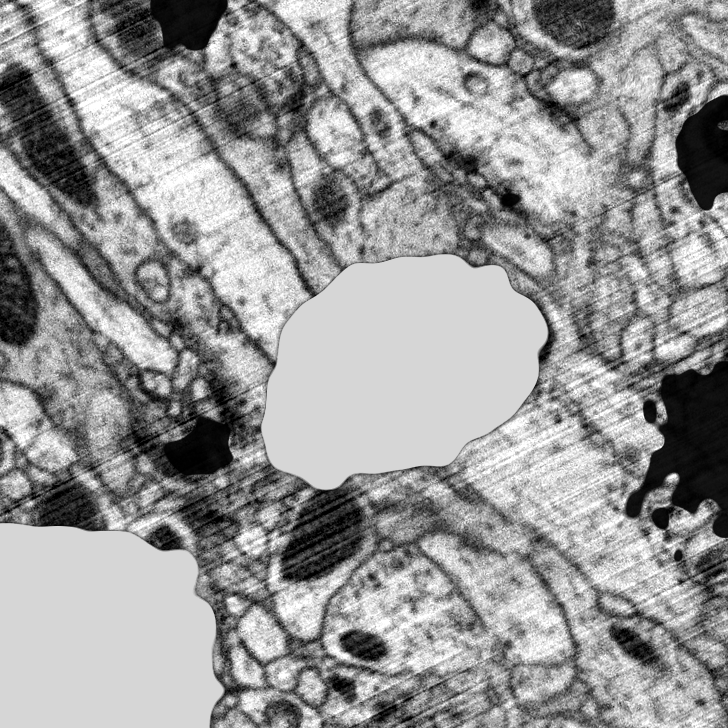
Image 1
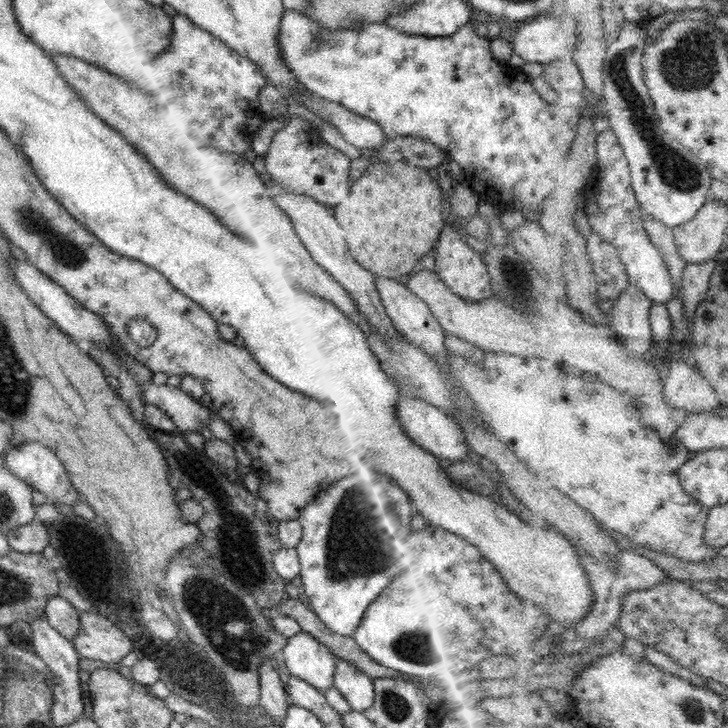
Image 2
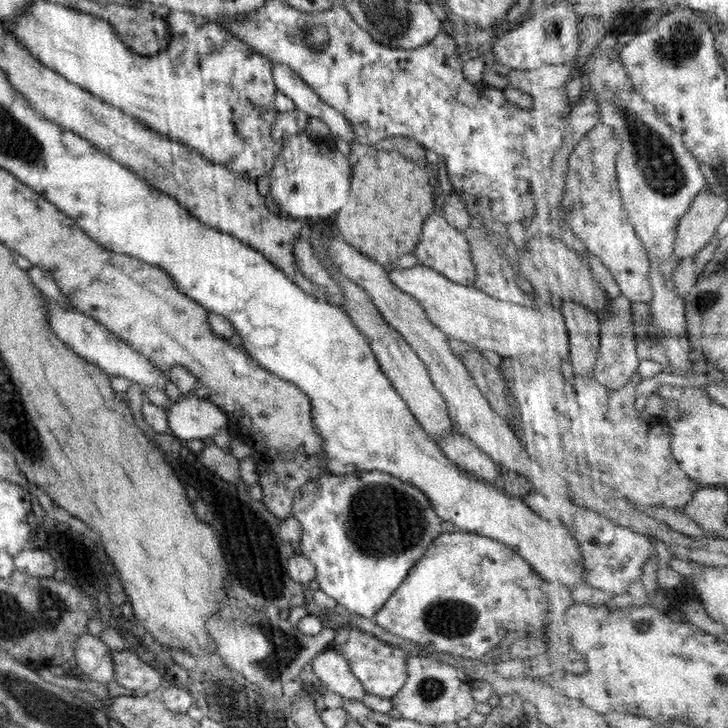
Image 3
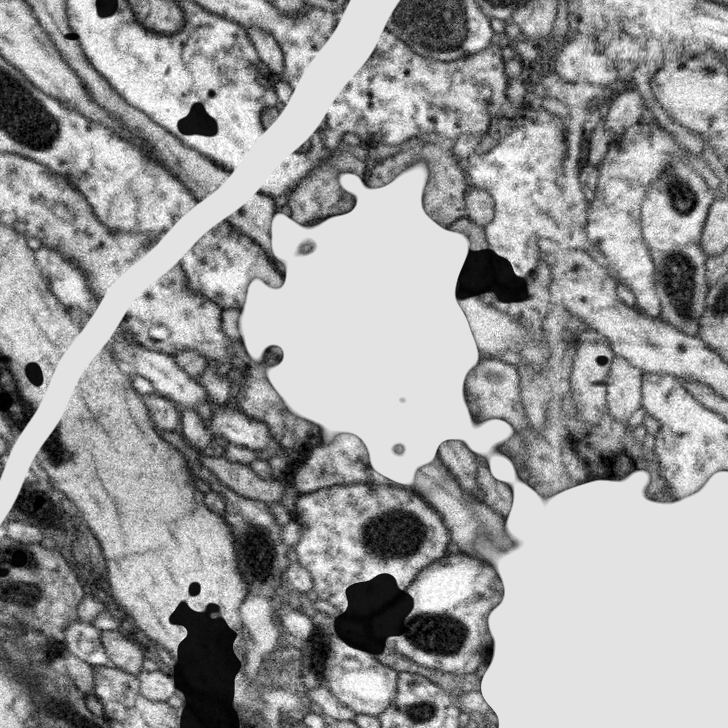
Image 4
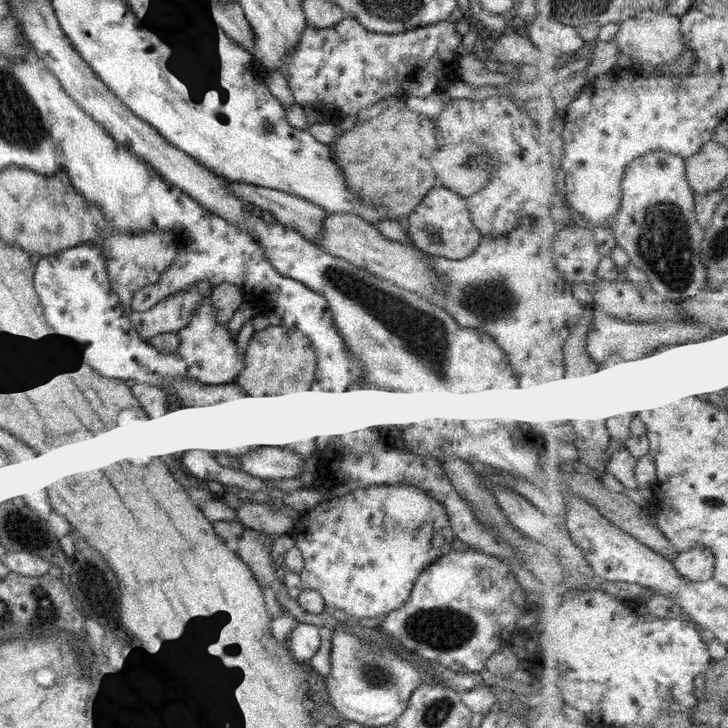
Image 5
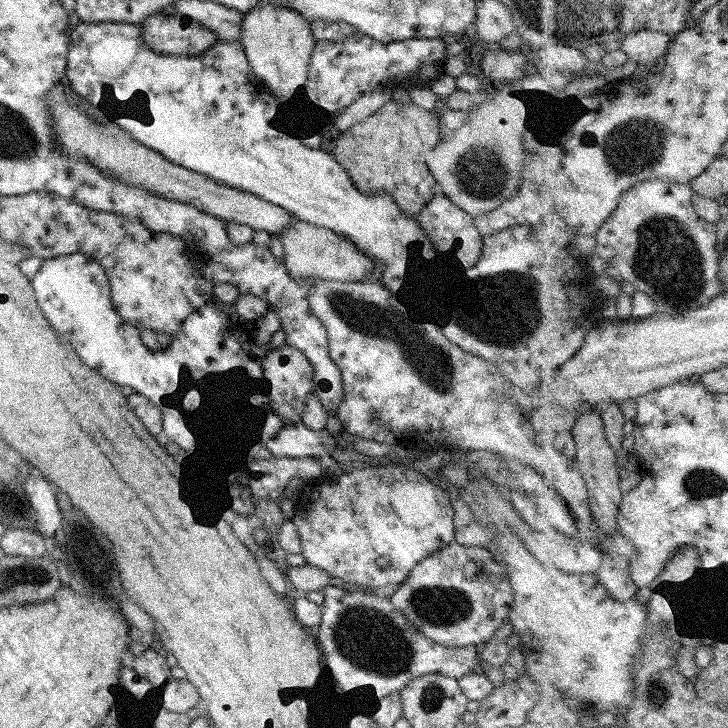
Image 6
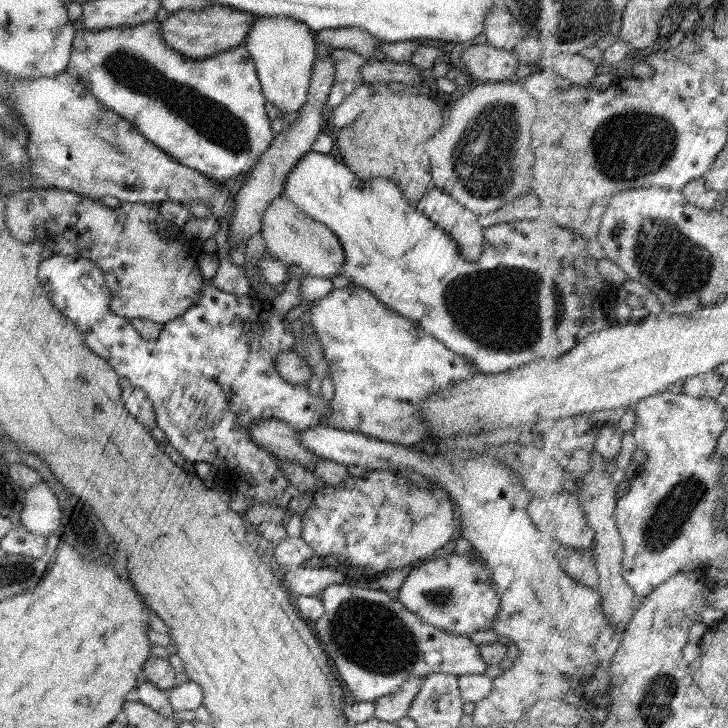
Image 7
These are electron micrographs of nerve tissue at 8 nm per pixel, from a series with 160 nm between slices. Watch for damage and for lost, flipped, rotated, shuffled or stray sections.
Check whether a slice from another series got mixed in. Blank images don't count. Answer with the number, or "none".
none

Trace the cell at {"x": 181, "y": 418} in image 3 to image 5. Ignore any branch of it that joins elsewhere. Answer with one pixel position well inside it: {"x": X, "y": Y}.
{"x": 267, "y": 463}

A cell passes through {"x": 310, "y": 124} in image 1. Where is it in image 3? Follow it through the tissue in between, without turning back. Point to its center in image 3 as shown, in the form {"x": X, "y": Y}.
{"x": 310, "y": 180}

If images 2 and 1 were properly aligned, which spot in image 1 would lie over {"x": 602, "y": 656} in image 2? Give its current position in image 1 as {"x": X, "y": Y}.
{"x": 552, "y": 689}

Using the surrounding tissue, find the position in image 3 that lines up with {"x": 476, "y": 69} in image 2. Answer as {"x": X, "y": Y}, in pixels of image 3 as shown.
{"x": 447, "y": 81}

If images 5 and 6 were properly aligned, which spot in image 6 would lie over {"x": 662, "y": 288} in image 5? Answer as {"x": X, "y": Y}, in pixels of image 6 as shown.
{"x": 665, "y": 306}

